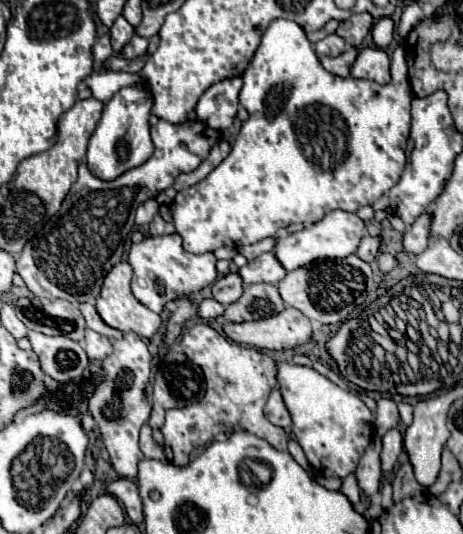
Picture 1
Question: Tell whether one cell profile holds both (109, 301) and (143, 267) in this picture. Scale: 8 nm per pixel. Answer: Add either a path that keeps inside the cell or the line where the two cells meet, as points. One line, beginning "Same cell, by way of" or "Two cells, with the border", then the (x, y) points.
Two cells, with the border (125, 259), (133, 268), (132, 294), (146, 308), (162, 314)

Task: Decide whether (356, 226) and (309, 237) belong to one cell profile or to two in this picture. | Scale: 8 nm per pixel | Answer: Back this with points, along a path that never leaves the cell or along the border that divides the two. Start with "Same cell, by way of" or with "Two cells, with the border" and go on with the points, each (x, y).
Same cell, by way of (335, 228), (311, 234)

